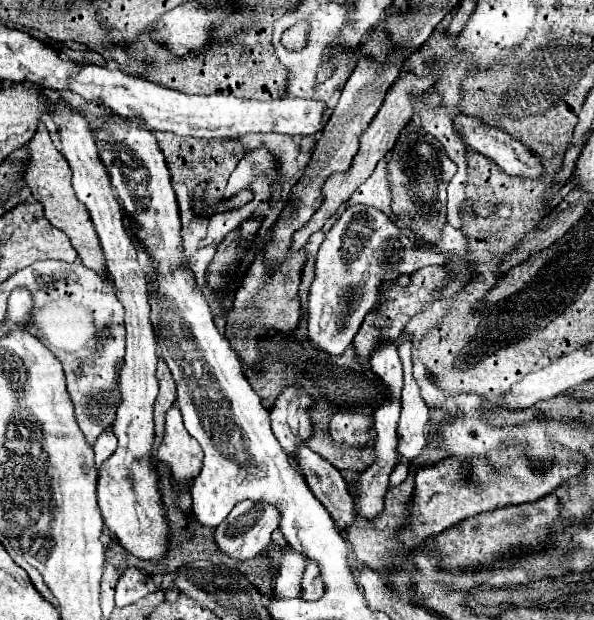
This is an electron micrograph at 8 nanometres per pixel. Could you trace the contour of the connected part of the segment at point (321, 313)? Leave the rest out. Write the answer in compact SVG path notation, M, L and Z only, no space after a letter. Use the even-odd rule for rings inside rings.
M351 205L339 213L317 253L315 279L309 289L309 339L333 355L341 355L375 303L375 285L383 277L413 273L423 265L443 263L441 253L421 249L375 207Z

